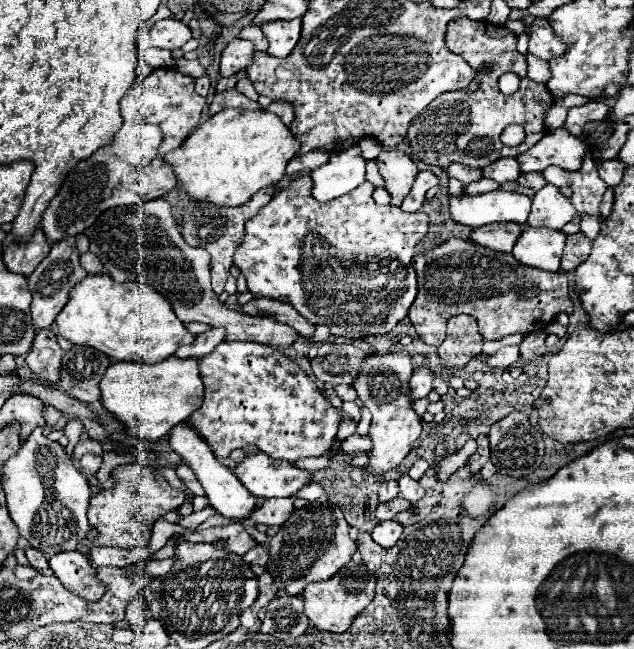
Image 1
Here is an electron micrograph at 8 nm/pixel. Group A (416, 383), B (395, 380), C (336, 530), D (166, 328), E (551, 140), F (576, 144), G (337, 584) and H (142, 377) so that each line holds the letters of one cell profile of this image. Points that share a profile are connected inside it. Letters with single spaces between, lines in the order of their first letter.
A
B
C
D
E F
G
H

